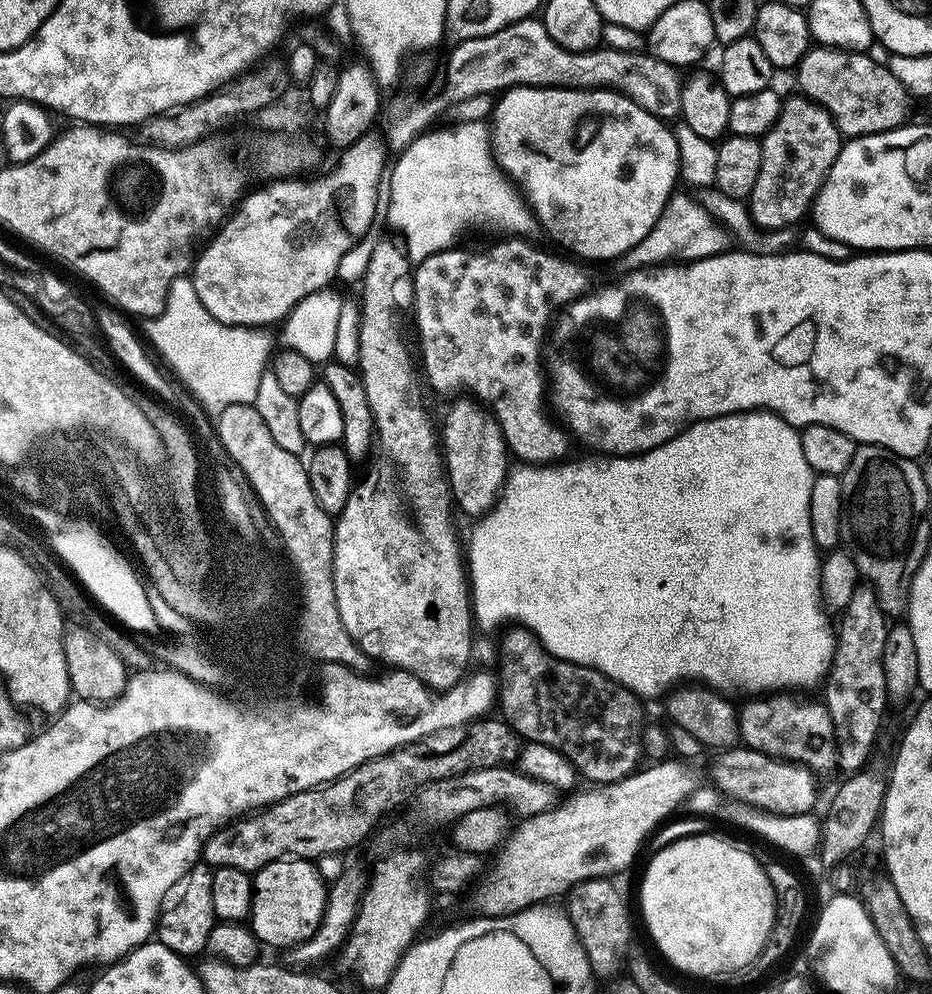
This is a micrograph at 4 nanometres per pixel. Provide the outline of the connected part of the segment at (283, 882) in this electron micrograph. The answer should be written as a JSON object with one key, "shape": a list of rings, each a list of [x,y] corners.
{"shape":[[[311,859],[272,861],[252,876],[252,933],[261,945],[281,950],[293,948],[316,933],[327,901],[326,881]]]}

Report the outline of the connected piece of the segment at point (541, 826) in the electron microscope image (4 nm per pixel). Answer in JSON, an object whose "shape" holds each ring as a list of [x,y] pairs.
{"shape":[[[669,758],[649,763],[647,766],[641,767],[624,780],[593,787],[593,792],[577,791],[565,804],[557,803],[555,807],[536,816],[521,819],[518,823],[520,825],[517,828],[515,825],[509,831],[504,843],[495,853],[497,856],[492,864],[493,868],[489,867],[483,879],[471,889],[475,911],[513,916],[523,908],[531,909],[533,906],[543,905],[540,904],[543,900],[552,900],[560,895],[563,897],[571,892],[576,884],[587,880],[612,878],[615,877],[615,872],[626,871],[631,866],[632,859],[639,854],[640,847],[645,847],[646,841],[661,827],[662,822],[672,816],[671,812],[687,796],[694,795],[700,788],[700,772],[695,768],[695,763]]]}

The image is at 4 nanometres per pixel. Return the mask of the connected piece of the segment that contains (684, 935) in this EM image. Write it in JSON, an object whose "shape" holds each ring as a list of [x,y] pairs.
{"shape":[[[713,834],[688,836],[682,840],[675,841],[666,846],[660,852],[652,852],[652,861],[648,864],[648,869],[644,872],[644,881],[640,884],[640,908],[644,911],[644,920],[649,929],[656,931],[656,937],[651,941],[660,940],[664,943],[665,950],[670,950],[674,958],[678,958],[679,964],[694,966],[694,970],[699,972],[720,972],[726,966],[744,964],[746,958],[758,958],[760,952],[770,938],[771,930],[777,920],[776,892],[770,878],[765,872],[765,865],[756,861],[744,848],[739,848],[736,844],[731,844],[728,840],[723,840],[720,836]]]}

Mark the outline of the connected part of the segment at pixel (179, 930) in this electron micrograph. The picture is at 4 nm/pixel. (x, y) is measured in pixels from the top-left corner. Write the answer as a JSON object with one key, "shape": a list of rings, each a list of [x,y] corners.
{"shape":[[[197,862],[190,871],[182,874],[160,903],[160,916],[156,920],[154,936],[159,943],[164,944],[170,950],[174,950],[179,956],[193,958],[208,947],[210,930],[218,923],[214,914],[214,894],[212,893],[213,869],[204,862]]]}

